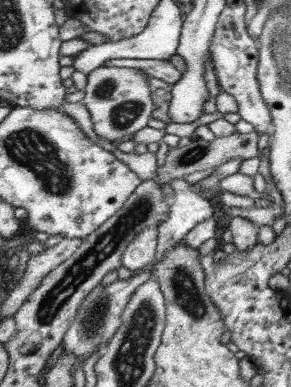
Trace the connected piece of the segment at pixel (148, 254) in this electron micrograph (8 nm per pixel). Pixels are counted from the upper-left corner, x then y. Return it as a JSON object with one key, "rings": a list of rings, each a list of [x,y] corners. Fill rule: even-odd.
{"rings":[[[148,227],[141,230],[121,254],[121,263],[131,272],[141,271],[142,267],[149,265],[156,254],[158,244],[157,227]]]}

